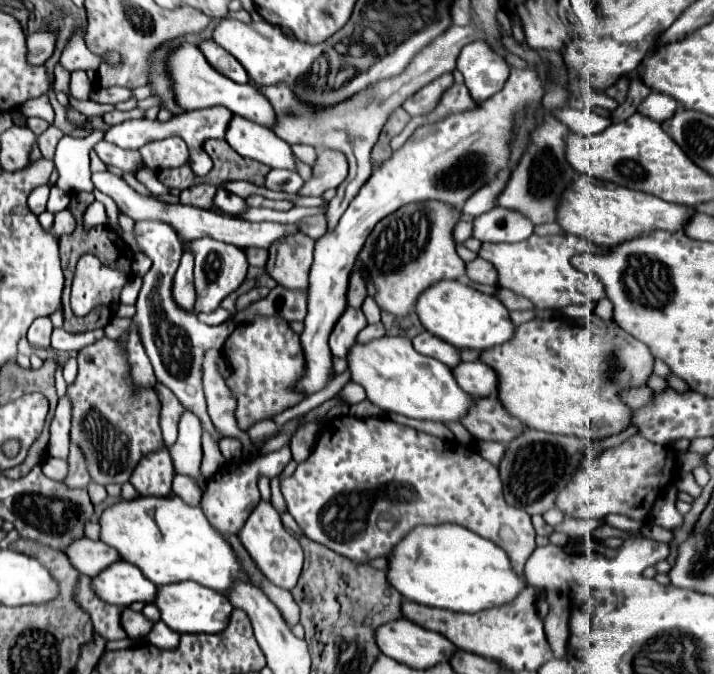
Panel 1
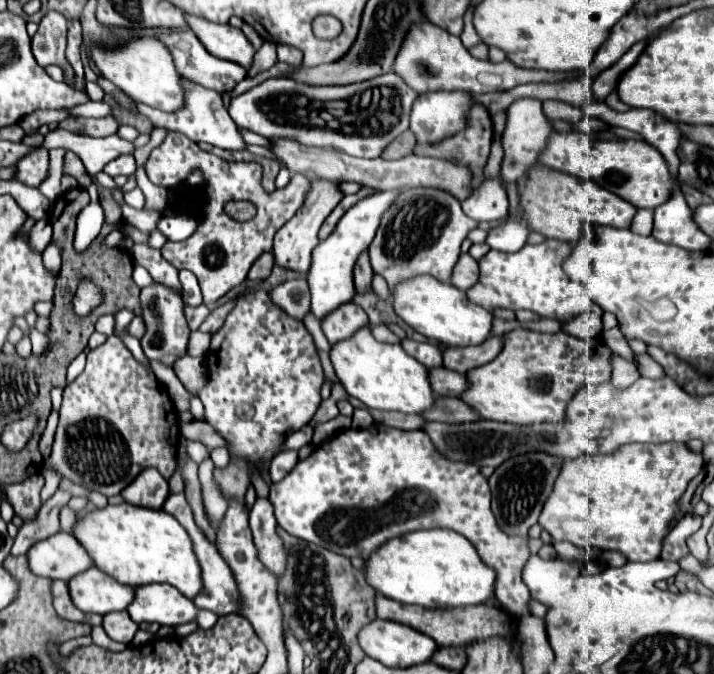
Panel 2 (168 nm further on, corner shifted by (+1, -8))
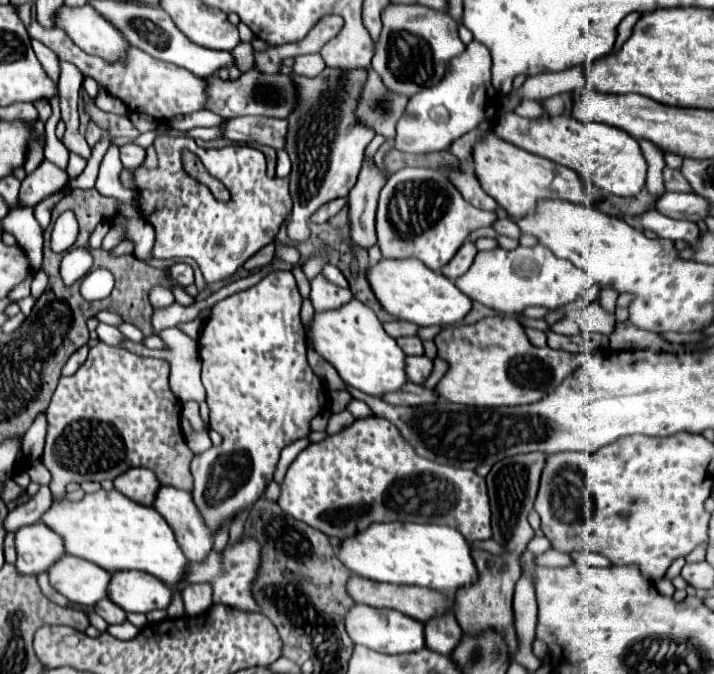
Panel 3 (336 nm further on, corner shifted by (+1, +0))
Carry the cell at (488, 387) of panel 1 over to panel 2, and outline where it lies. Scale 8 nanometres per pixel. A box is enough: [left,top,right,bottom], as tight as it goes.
[428,366,468,398]

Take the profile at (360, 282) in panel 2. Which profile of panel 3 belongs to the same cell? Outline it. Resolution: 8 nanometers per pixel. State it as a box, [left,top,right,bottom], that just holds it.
[350,160,386,248]

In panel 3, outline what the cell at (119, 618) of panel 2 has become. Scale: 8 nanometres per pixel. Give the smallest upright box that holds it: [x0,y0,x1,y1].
[94,598,126,624]

